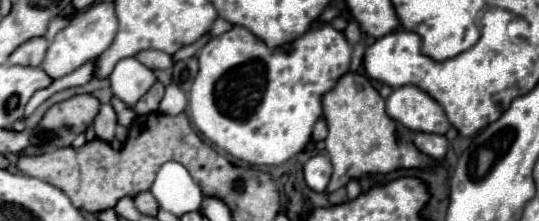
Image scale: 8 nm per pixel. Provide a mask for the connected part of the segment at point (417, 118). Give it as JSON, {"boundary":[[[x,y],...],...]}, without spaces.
{"boundary":[[[415,85],[393,89],[389,99],[385,101],[385,109],[391,119],[399,121],[411,131],[445,135],[451,127],[443,107]]]}

